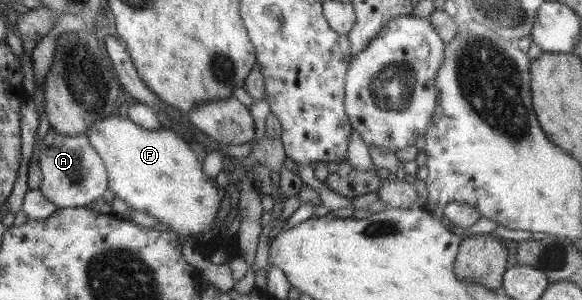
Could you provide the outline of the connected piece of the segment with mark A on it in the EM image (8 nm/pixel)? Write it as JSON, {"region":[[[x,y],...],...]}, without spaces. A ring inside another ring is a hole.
{"region":[[[49,128],[37,143],[37,149],[37,164],[42,174],[38,190],[57,208],[85,207],[90,201],[102,196],[108,188],[104,164],[84,133],[60,135]]]}

